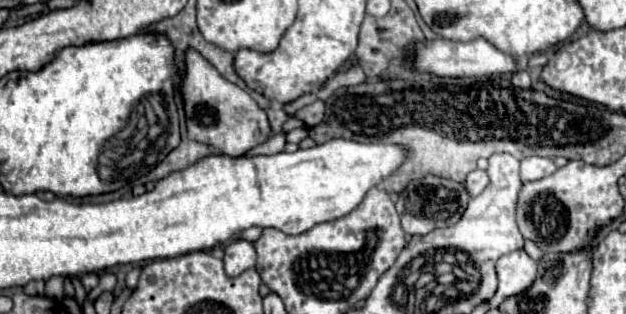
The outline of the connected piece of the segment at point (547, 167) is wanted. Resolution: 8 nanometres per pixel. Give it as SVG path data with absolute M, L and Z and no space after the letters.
M529 156L529 158L523 158L521 160L521 180L523 182L531 182L531 180L545 178L545 176L553 174L555 170L557 170L557 166L549 158Z

